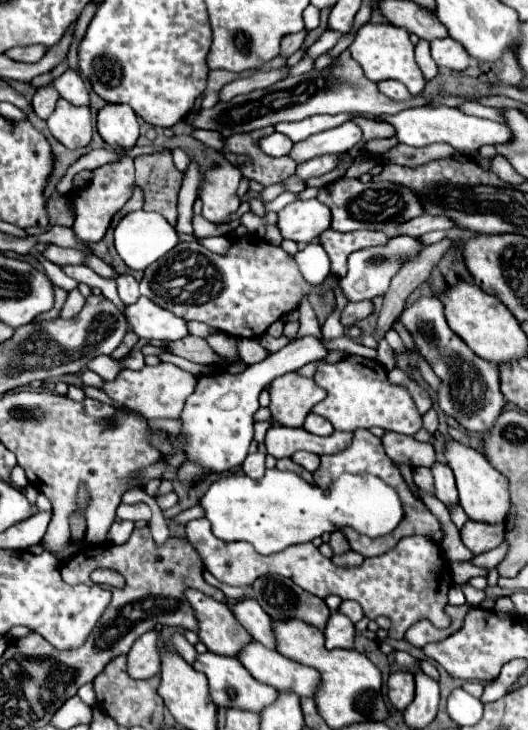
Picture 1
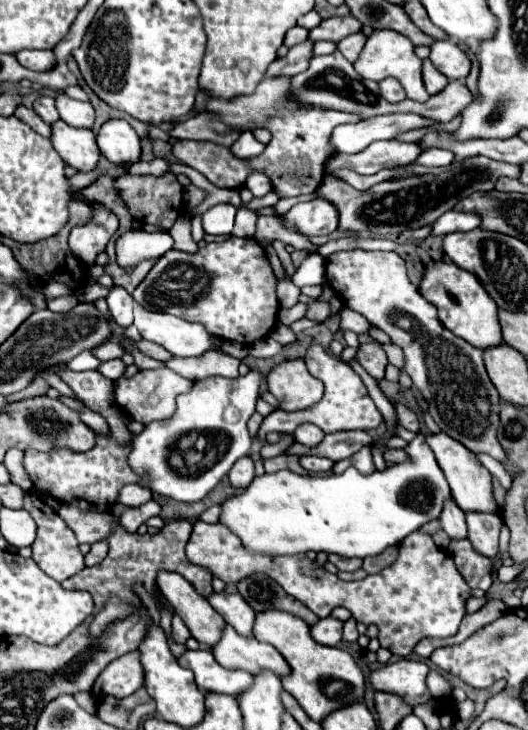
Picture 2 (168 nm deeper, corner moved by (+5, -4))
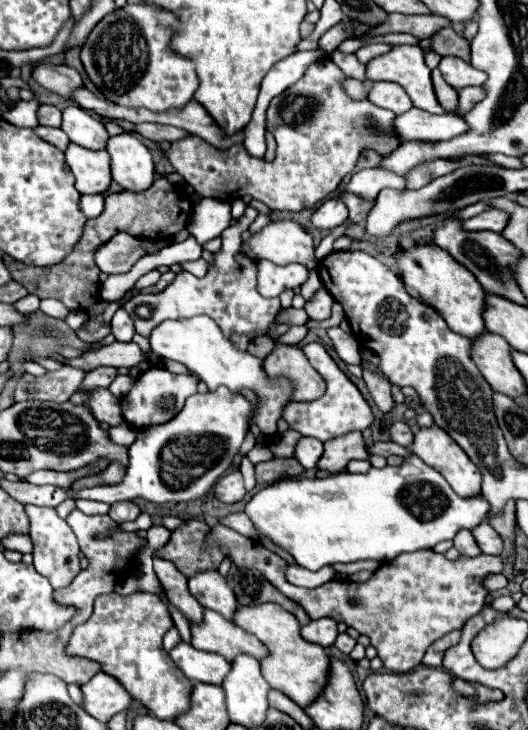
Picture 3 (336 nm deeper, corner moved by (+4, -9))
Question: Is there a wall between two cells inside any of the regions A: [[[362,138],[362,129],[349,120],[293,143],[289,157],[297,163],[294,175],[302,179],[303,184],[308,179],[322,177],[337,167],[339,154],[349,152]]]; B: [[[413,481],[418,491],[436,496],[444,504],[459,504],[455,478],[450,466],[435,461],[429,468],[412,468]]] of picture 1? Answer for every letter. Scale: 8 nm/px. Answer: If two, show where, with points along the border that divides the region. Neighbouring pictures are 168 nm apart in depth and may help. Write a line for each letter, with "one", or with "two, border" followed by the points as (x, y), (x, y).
A: two, border (337, 156), (333, 153), (325, 153), (297, 164)
B: two, border (430, 468), (433, 482), (435, 495)

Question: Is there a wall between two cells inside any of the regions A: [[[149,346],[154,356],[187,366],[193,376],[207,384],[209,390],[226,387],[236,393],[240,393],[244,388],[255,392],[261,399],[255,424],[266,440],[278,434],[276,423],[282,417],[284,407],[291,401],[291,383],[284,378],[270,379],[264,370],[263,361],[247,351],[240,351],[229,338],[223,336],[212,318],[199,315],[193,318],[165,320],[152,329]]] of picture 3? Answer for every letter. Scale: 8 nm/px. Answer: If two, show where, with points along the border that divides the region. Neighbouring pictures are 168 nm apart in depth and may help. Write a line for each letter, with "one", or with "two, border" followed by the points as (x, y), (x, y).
A: one

